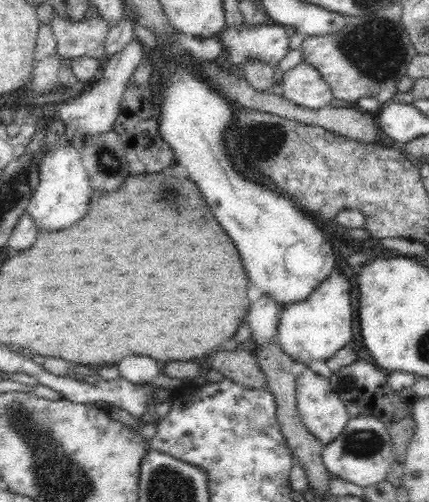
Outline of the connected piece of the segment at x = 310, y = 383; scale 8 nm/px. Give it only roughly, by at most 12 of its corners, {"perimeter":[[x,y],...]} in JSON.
{"perimeter":[[325,374],[296,375],[296,406],[323,446],[350,418]]}

